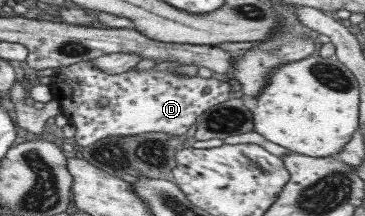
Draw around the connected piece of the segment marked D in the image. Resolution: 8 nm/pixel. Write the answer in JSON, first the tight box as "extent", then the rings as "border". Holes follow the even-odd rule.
{"extent":[50,61,236,149],"border":[[[89,61],[56,67],[50,76],[52,97],[62,103],[62,115],[76,128],[73,138],[78,144],[77,149],[108,136],[148,132],[182,135],[208,107],[236,96],[230,92],[224,77],[221,80],[200,78],[180,72],[154,72],[152,68],[136,72],[133,67],[121,74],[106,75]],[[100,99],[106,99],[106,103],[100,105]]]}

